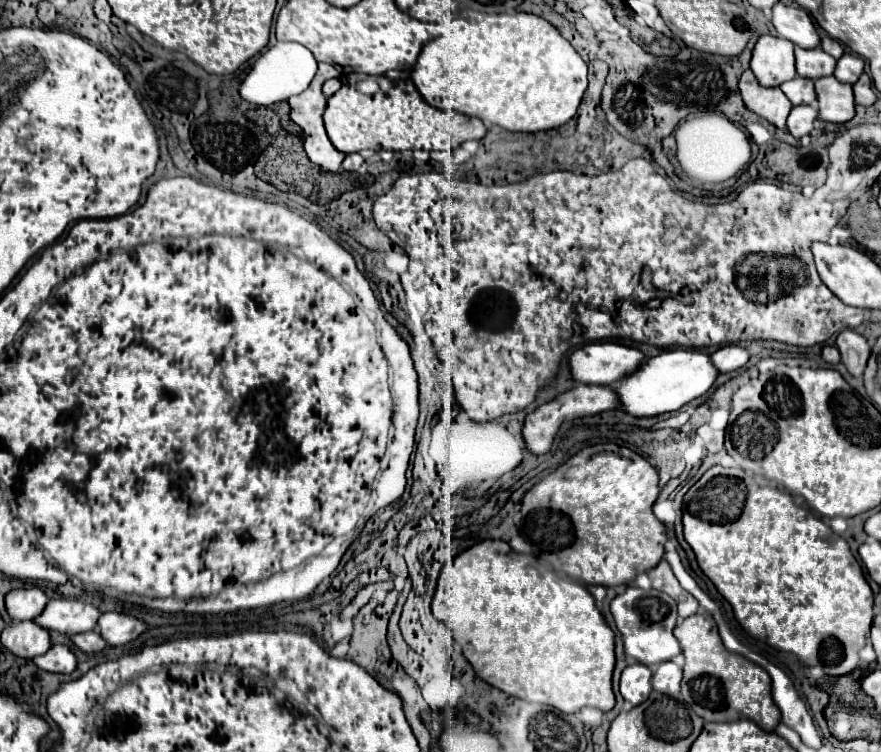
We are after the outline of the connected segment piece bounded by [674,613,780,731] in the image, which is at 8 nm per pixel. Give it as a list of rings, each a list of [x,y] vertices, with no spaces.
[[[696,613],[684,619],[680,625],[676,625],[674,635],[686,657],[682,697],[702,719],[710,723],[750,719],[764,731],[776,729],[780,723],[780,709],[772,699],[770,675],[760,665],[746,661],[746,657],[738,657],[738,653],[724,649],[718,627],[710,613]]]

